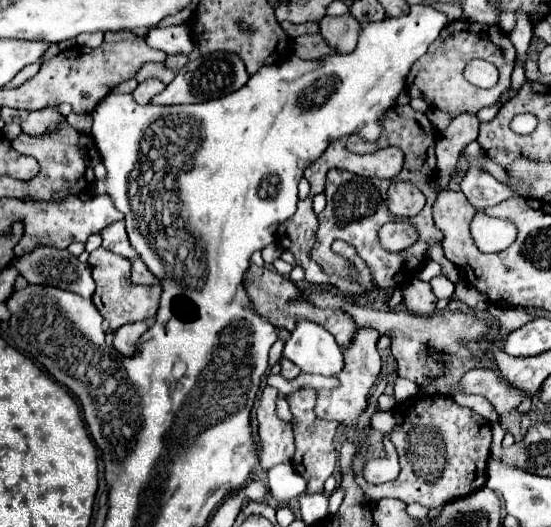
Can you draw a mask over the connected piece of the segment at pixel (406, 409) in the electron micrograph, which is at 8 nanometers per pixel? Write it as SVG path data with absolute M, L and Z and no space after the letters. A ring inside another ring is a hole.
M415 395L405 403L395 405L393 415L397 425L389 435L395 437L395 449L399 451L399 477L391 483L369 485L361 477L361 461L353 461L355 481L361 487L369 507L373 507L379 499L394 498L407 505L421 503L429 509L437 508L452 499L471 495L475 491L475 475L477 489L485 485L485 469L491 445L491 423L487 419L481 419L475 411L457 405L449 395ZM411 465L415 471L419 471L419 475Z

